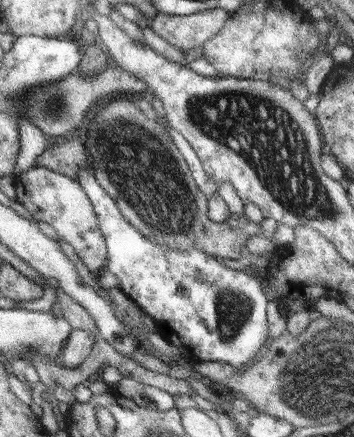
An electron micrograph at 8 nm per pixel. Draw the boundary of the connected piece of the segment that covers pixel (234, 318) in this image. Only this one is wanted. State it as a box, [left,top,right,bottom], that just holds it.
[78,170,268,371]

